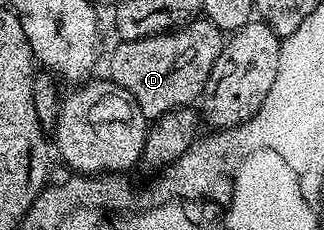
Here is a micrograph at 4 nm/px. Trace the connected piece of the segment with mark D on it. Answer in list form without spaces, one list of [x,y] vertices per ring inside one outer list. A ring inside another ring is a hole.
[[[199,17],[170,32],[117,42],[107,72],[114,83],[133,97],[146,119],[153,121],[162,114],[191,106],[201,96],[223,42],[224,33],[210,20]]]

